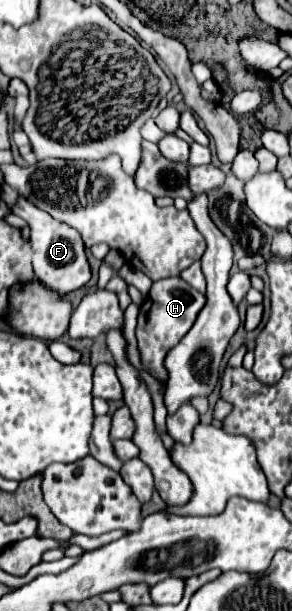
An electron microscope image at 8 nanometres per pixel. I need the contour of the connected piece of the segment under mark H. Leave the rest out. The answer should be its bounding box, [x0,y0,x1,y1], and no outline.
[136,278,206,382]

